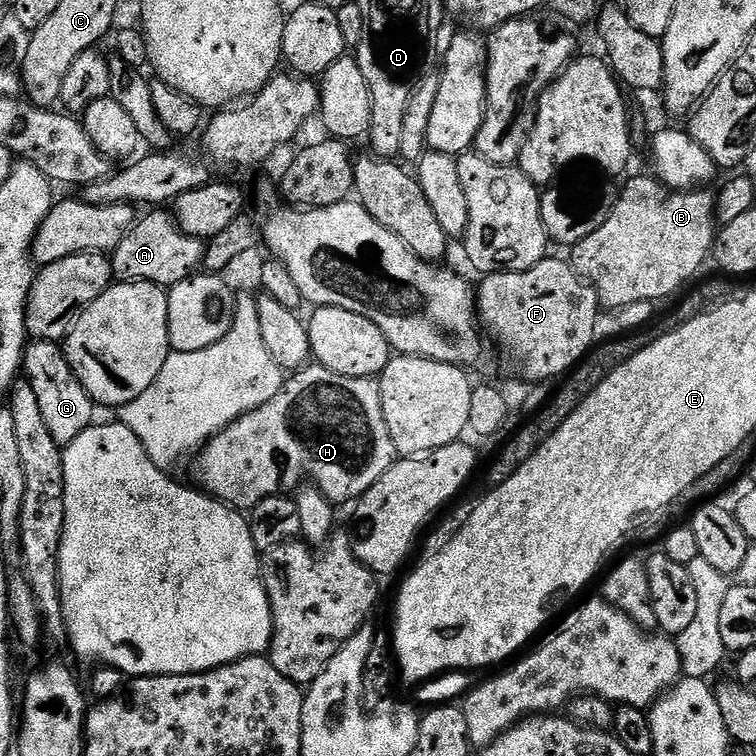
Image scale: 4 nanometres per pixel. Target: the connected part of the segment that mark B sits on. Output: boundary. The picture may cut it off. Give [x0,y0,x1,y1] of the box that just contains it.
[570,175,718,310]

